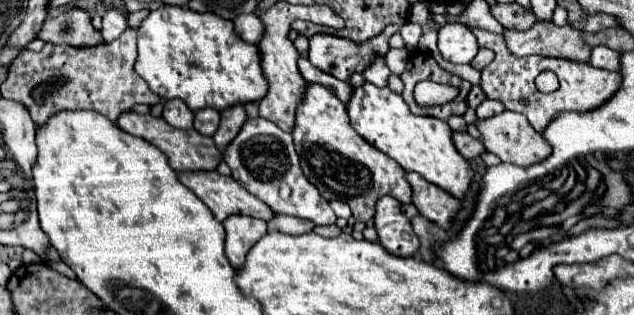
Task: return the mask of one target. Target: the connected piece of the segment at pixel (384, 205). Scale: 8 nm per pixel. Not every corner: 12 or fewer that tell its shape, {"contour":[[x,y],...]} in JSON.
{"contour":[[395,197],[377,201],[379,243],[395,257],[419,249]]}

